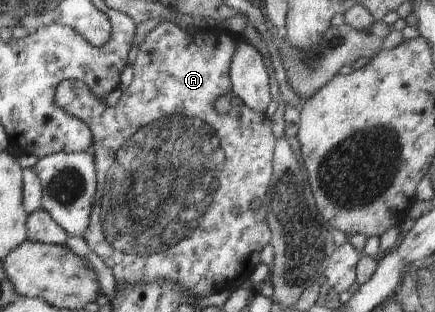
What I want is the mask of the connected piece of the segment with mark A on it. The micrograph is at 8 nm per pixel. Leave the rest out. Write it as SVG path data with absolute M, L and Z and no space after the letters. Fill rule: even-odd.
M161 21L138 46L137 58L133 63L133 79L129 87L113 107L107 107L101 102L90 88L78 80L62 80L55 90L55 104L67 114L84 122L93 134L91 152L95 158L97 168L97 192L93 198L89 226L83 234L85 244L91 252L95 252L113 272L116 282L119 284L147 284L153 280L165 280L175 282L183 288L183 292L195 294L195 296L211 296L221 290L231 290L231 286L241 280L241 276L249 280L249 275L261 263L261 250L270 244L272 234L266 222L266 208L264 205L267 188L271 182L273 172L274 148L276 138L271 131L271 120L265 114L259 114L251 110L240 98L231 99L231 109L227 113L219 113L213 104L217 98L229 94L232 90L232 82L229 76L231 58L235 54L238 34L216 27L198 29L195 34L189 34L172 21ZM257 200L259 208L253 212L251 204Z

